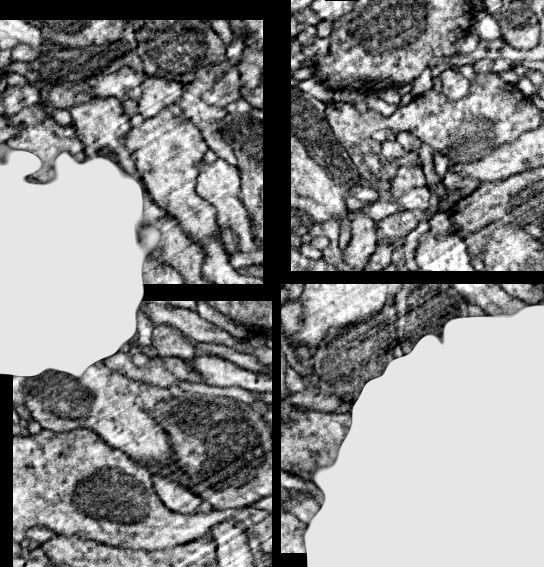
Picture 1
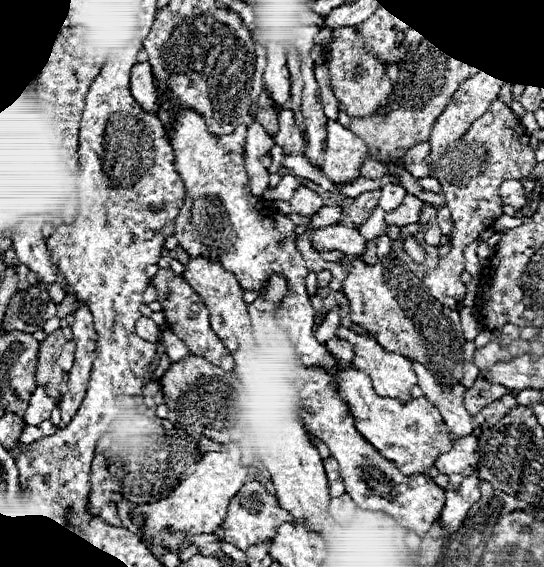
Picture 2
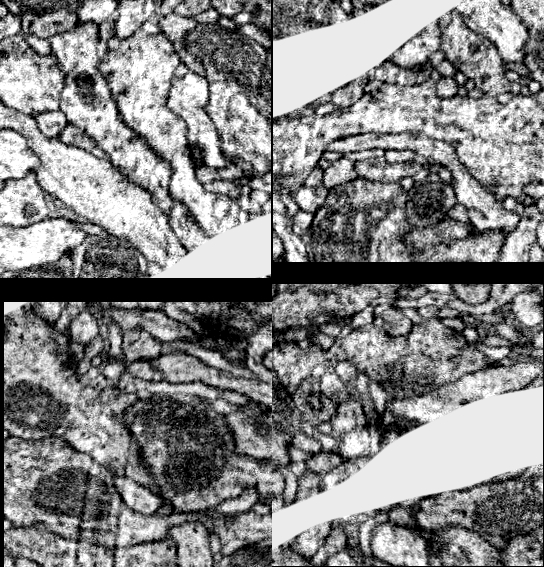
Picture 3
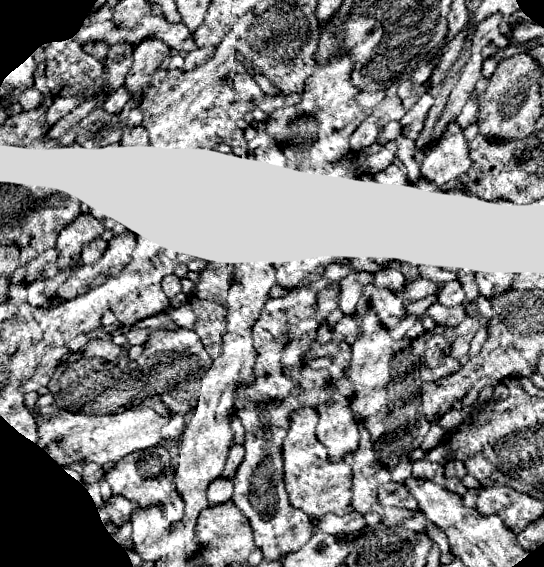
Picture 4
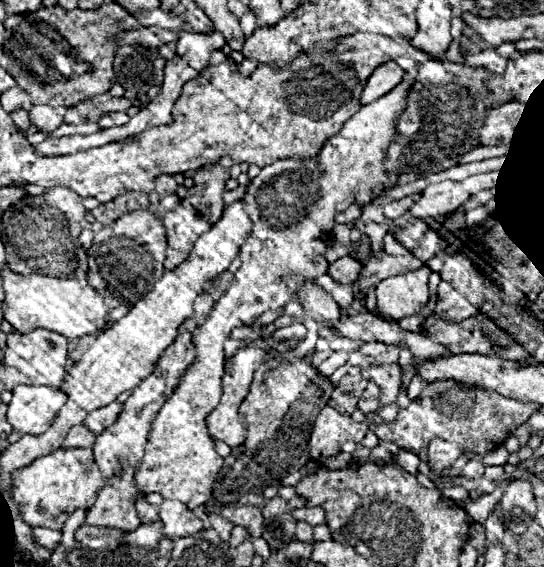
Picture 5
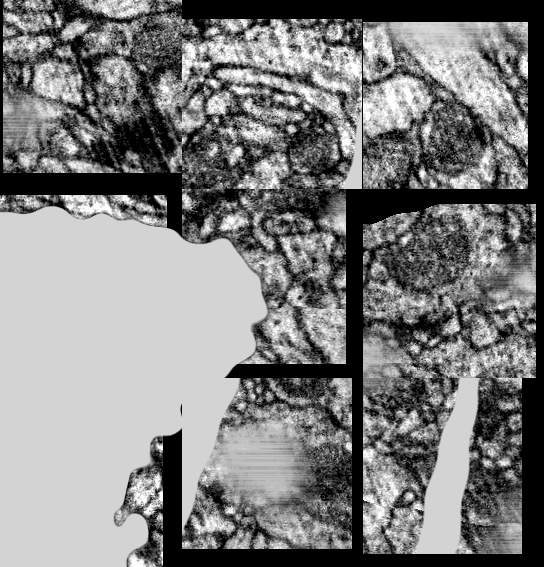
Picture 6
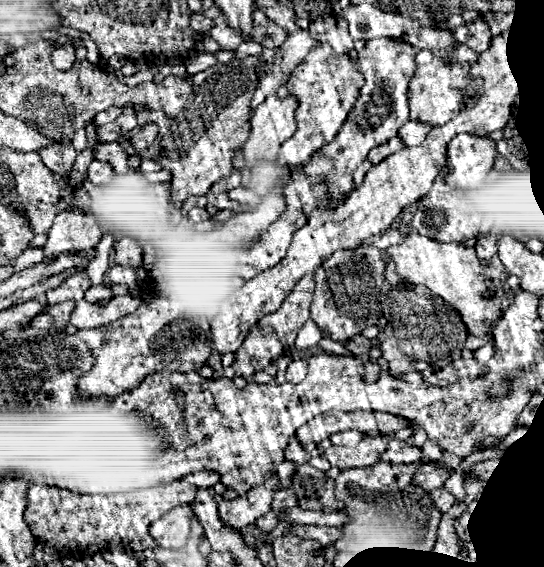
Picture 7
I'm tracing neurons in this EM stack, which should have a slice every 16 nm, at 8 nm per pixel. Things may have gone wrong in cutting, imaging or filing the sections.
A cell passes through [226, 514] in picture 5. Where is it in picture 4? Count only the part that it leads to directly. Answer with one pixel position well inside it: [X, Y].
[395, 494]

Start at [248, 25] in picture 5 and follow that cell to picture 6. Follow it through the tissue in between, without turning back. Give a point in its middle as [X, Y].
[259, 544]

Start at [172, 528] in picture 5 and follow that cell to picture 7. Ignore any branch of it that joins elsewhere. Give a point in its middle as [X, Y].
[332, 30]

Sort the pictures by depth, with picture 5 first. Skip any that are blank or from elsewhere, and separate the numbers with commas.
5, 6, 3, 1, 2, 7, 4

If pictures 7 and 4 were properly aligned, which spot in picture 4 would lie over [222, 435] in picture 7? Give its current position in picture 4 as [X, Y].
[207, 100]

